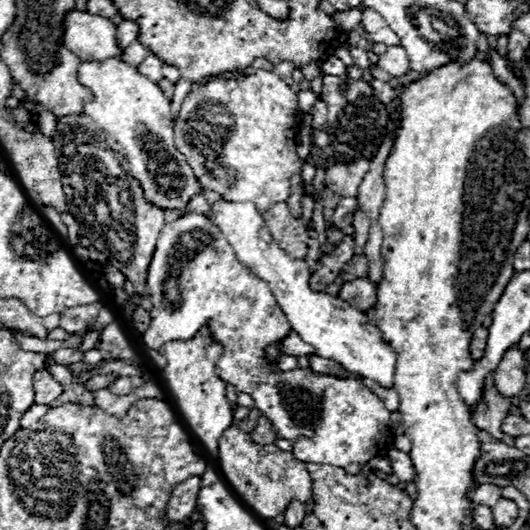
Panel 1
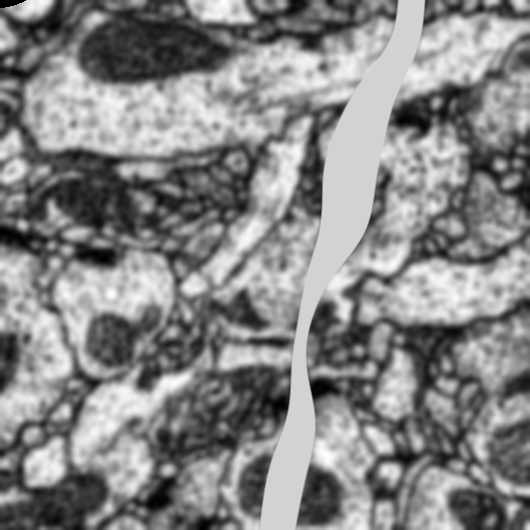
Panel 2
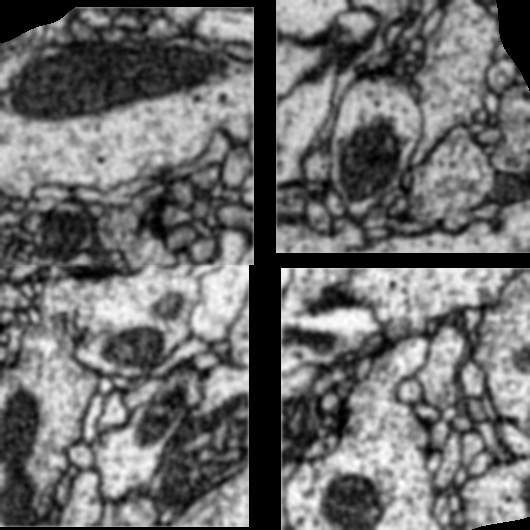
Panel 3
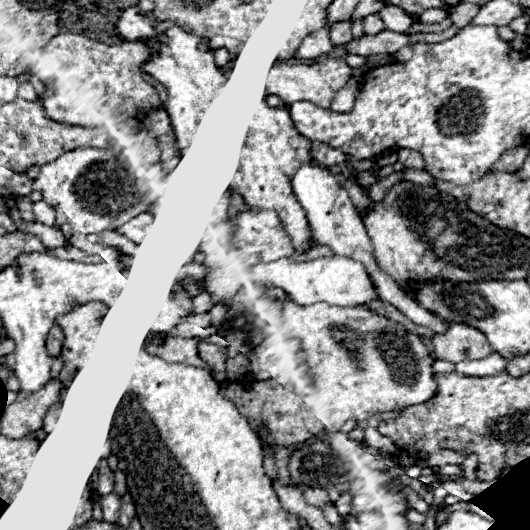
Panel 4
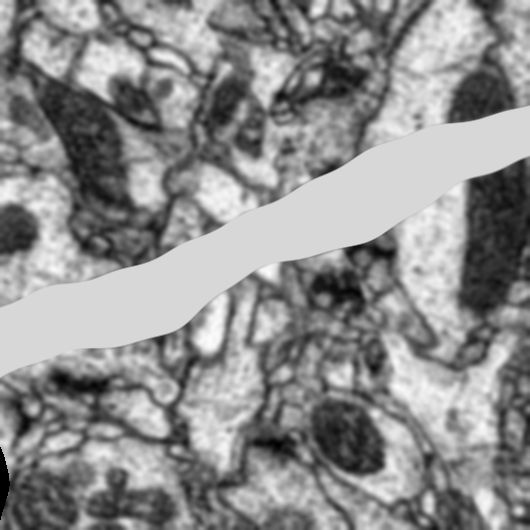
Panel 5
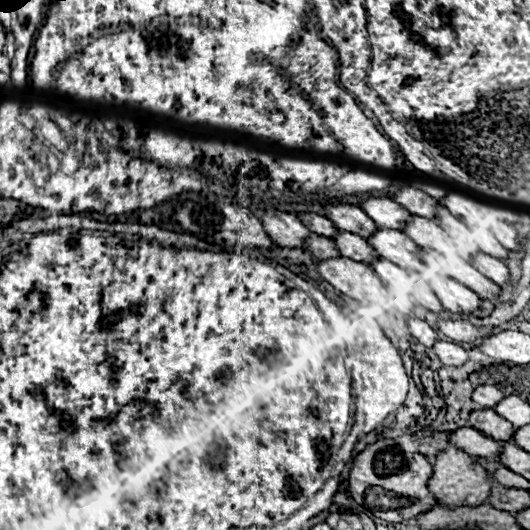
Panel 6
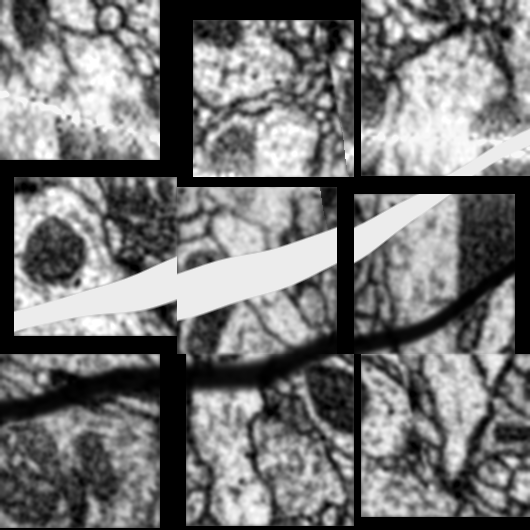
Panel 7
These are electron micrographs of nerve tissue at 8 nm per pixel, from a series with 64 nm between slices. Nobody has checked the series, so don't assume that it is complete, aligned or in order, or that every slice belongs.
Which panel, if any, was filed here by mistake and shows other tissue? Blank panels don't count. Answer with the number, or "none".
6

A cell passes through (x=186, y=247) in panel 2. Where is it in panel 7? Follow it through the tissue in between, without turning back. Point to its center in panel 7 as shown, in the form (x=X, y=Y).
(x=314, y=310)

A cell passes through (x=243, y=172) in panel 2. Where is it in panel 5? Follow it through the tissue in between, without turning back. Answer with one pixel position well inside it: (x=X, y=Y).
(x=378, y=351)

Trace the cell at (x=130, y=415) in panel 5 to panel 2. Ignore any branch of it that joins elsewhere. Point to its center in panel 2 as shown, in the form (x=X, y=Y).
(x=396, y=396)

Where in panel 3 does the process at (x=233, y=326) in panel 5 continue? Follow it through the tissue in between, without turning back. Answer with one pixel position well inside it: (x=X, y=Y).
(x=406, y=289)

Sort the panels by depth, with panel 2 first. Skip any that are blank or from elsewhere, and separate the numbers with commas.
2, 1, 7, 3, 4, 5

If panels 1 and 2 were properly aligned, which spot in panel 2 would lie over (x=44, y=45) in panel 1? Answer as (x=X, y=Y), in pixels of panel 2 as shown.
(x=74, y=493)

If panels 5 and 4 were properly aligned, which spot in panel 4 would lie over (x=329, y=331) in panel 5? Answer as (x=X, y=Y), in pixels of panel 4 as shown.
(x=217, y=275)

